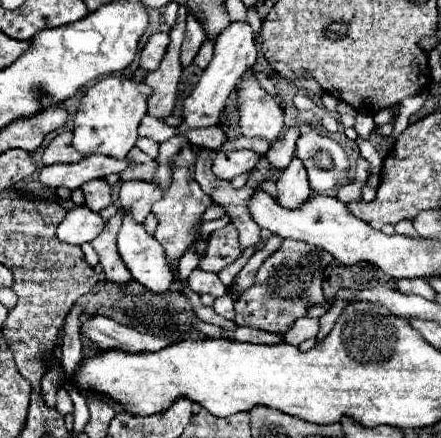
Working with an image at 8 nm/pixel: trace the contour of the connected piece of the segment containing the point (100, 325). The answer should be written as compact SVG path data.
M91 316L83 324L83 332L93 342L97 342L101 350L119 348L125 352L157 352L175 342L175 338L171 336L143 334L143 332L137 332L135 328L121 326L115 320L105 316Z

